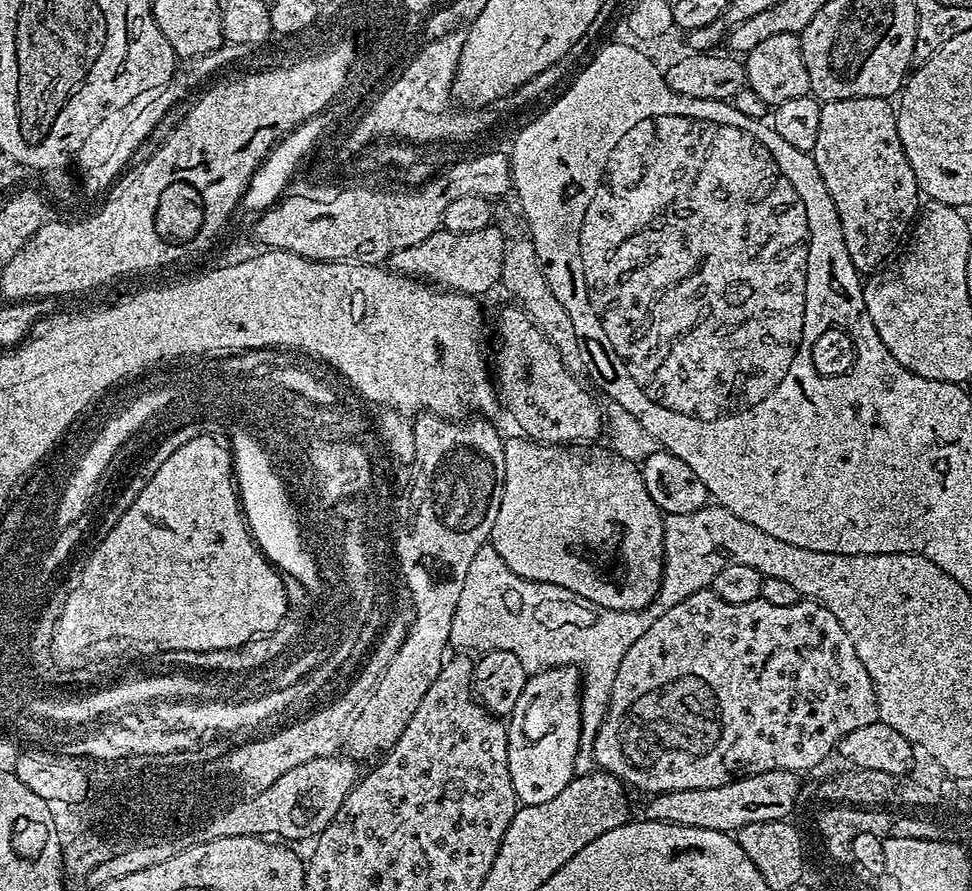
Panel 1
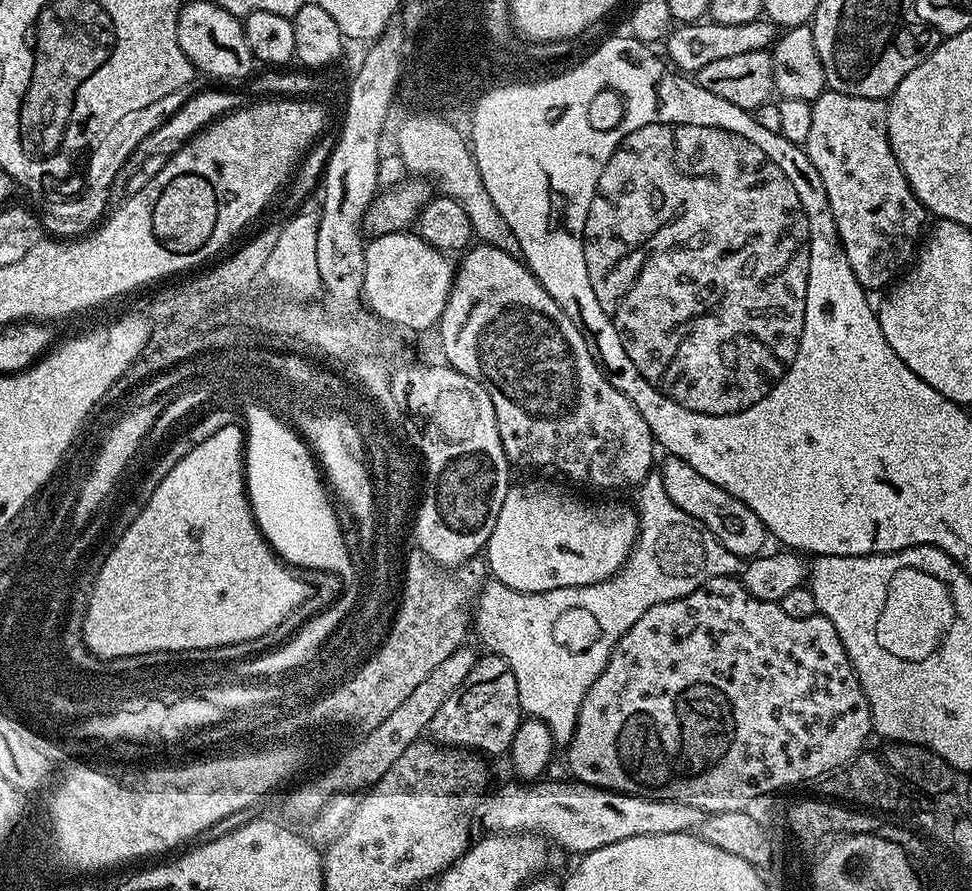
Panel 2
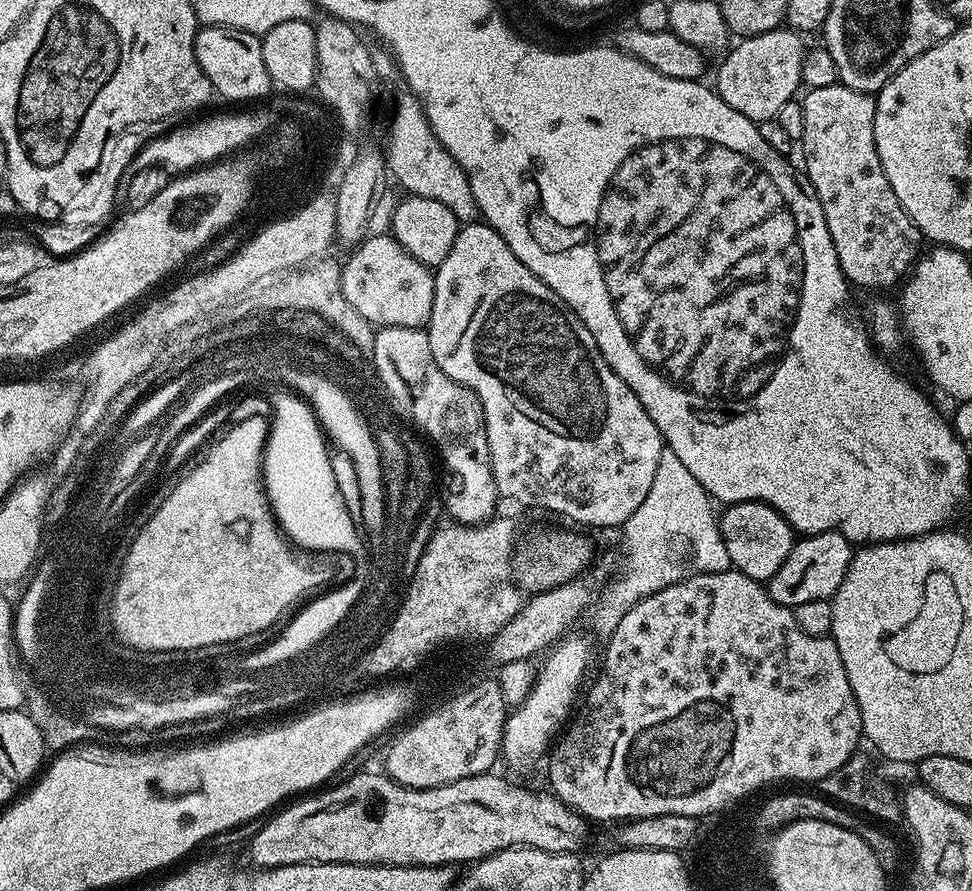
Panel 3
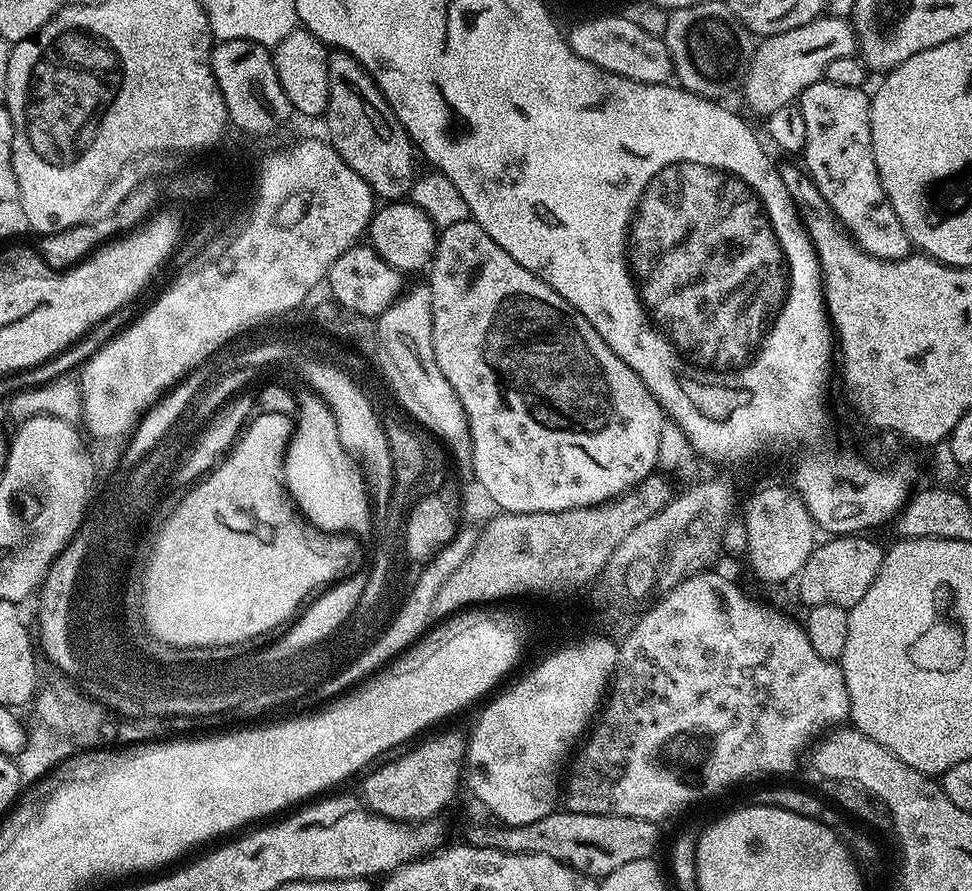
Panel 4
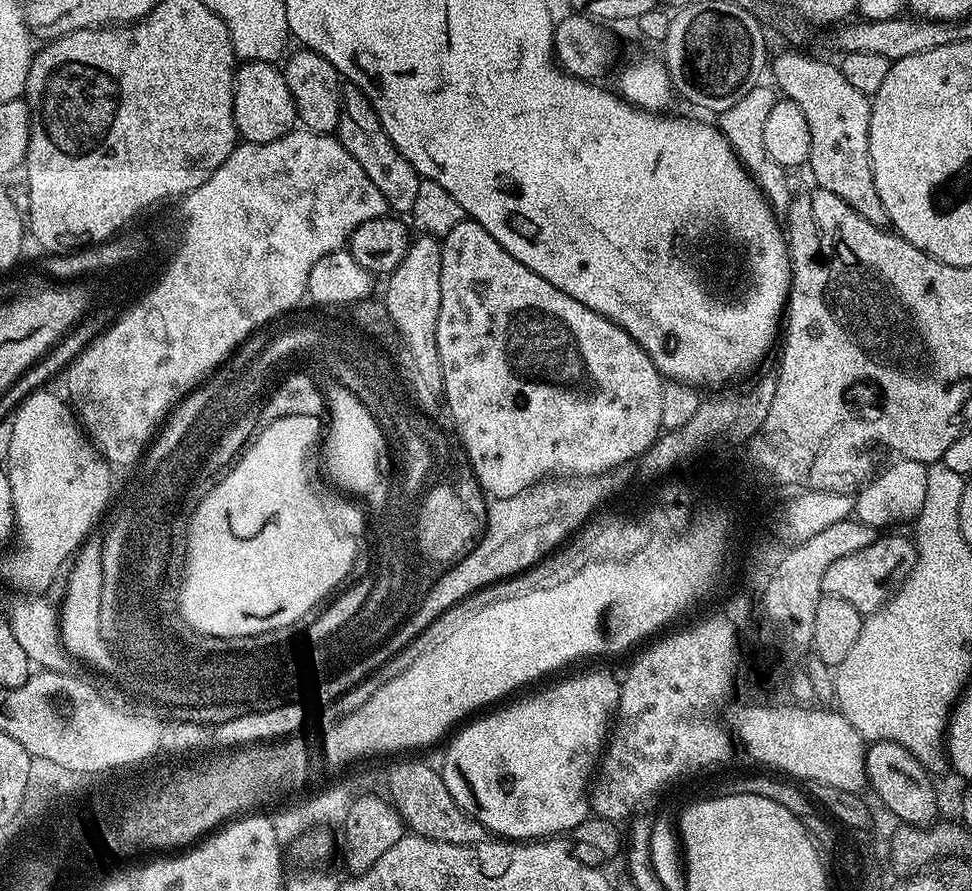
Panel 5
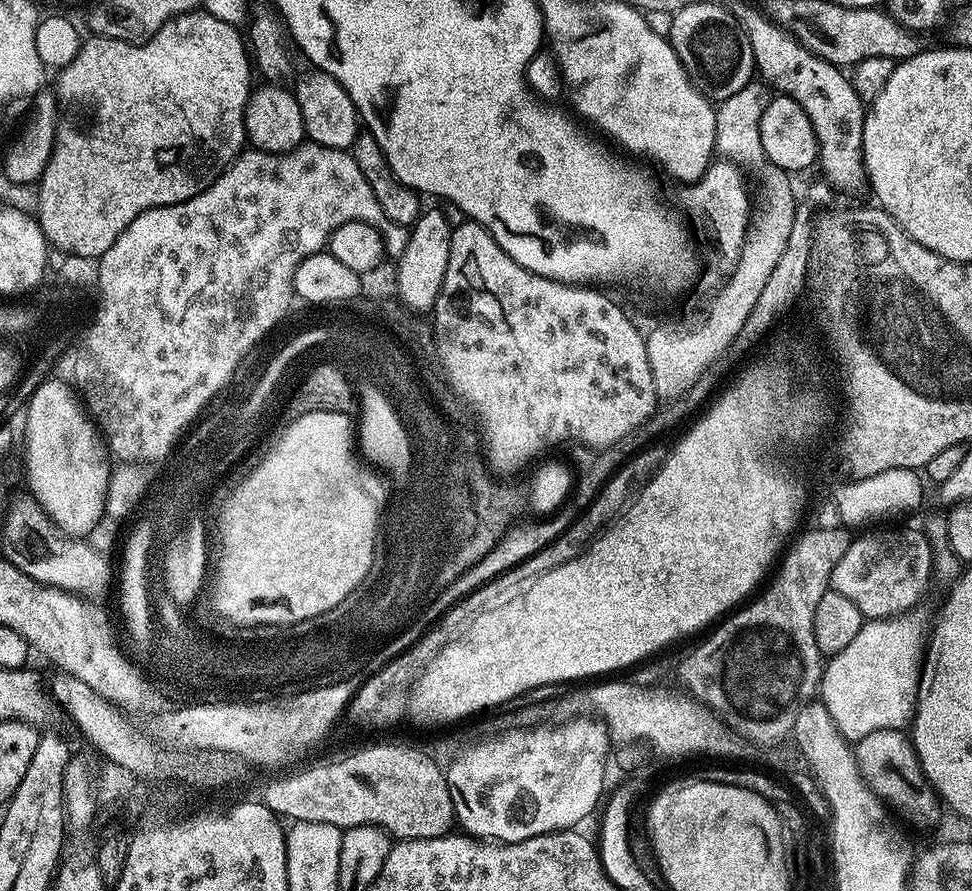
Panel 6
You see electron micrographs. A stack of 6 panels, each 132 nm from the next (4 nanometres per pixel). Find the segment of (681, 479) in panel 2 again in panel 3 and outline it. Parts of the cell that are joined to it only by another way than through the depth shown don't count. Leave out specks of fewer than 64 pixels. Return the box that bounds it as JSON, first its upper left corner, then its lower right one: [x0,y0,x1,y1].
[719,500,798,582]

